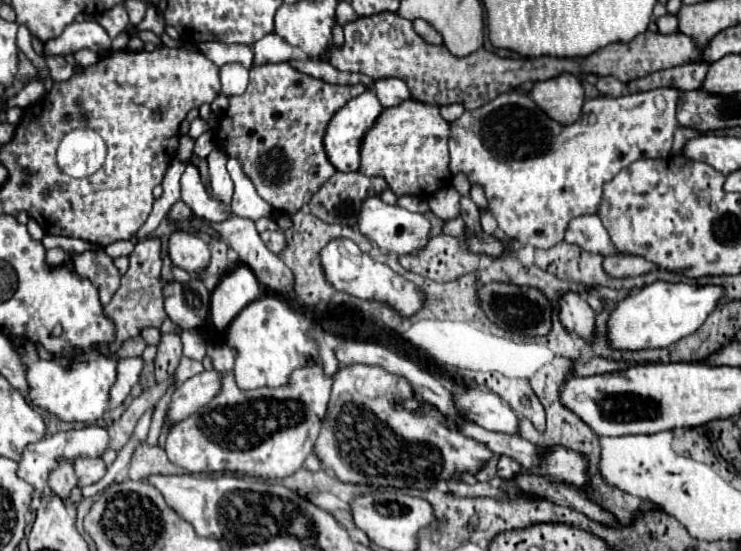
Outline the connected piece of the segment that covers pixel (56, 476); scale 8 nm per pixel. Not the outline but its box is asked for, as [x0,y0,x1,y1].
[48,457,76,499]

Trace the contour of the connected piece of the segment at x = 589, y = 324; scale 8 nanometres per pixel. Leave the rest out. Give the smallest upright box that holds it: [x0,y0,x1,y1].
[558,291,594,339]

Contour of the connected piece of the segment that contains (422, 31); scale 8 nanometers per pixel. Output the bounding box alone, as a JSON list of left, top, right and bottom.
[418,19,442,45]

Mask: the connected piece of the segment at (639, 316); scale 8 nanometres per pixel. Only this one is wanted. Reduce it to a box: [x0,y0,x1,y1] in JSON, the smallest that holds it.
[606,281,722,351]

